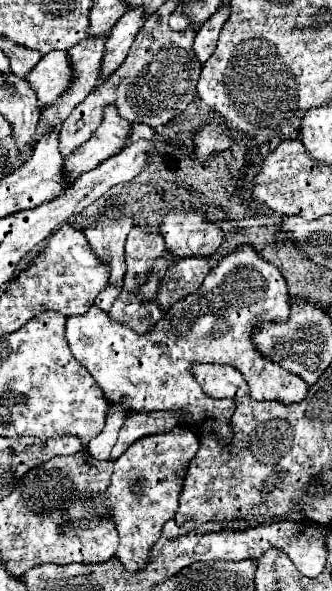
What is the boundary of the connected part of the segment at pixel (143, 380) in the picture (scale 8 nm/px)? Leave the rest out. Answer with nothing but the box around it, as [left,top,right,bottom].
[66,247,308,439]

